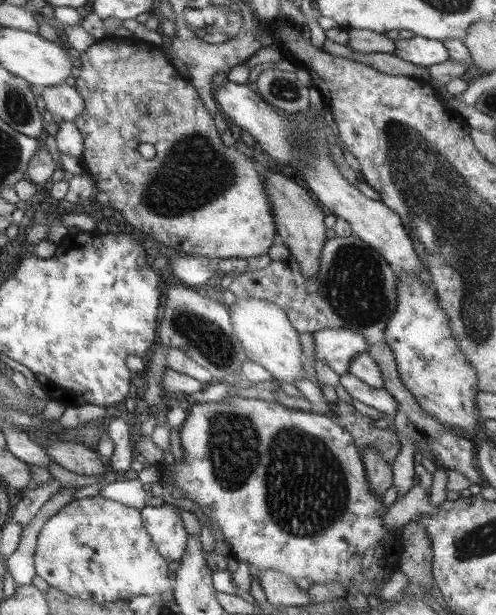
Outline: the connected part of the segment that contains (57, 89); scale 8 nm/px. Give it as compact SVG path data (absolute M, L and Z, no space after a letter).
M63 84L42 89L41 95L46 103L46 109L57 120L74 122L74 119L78 119L84 113L86 102L74 87Z

